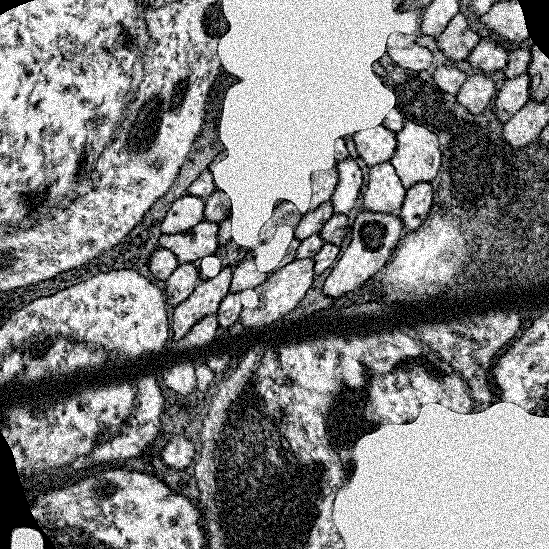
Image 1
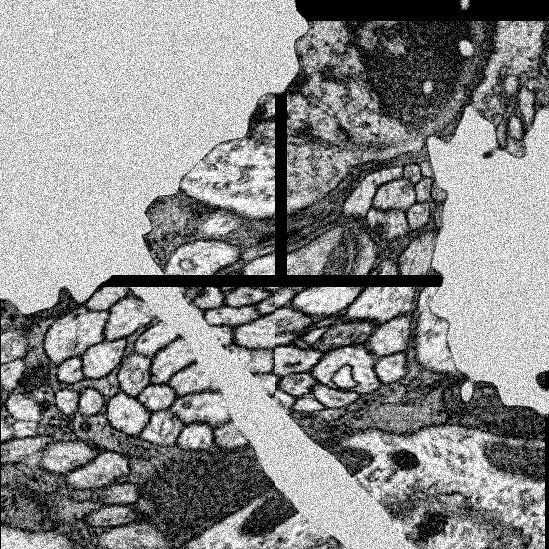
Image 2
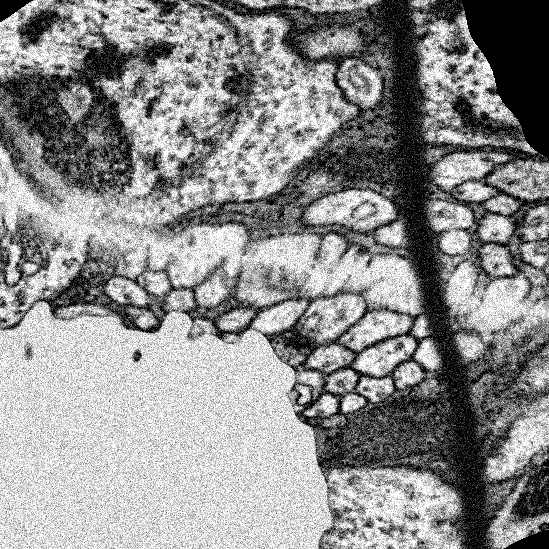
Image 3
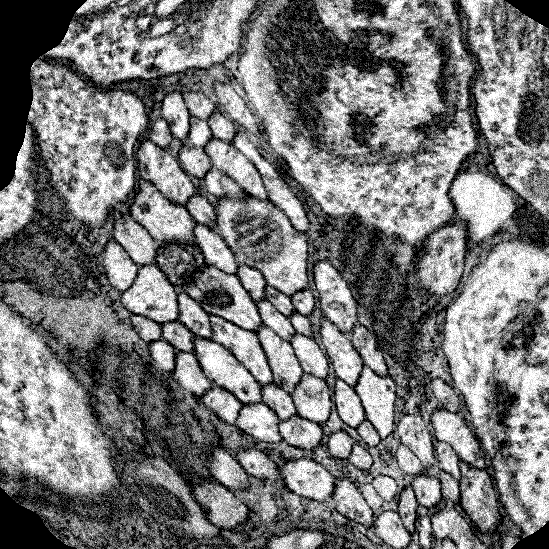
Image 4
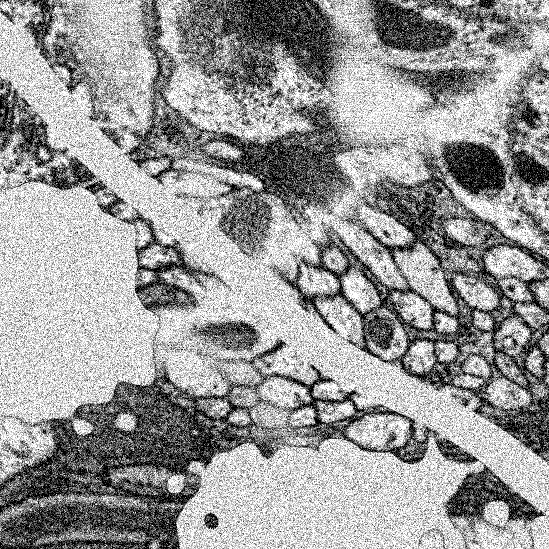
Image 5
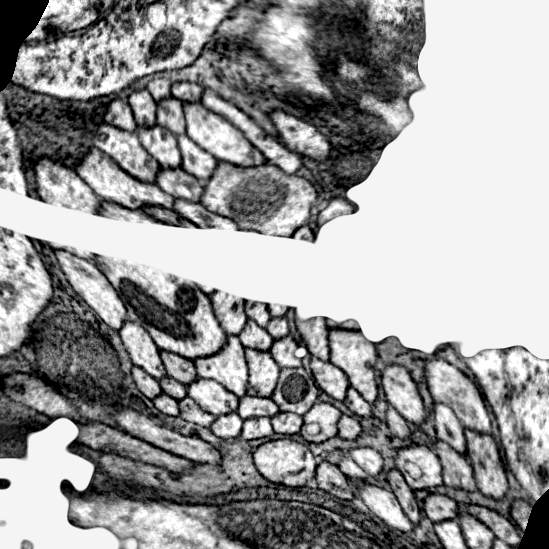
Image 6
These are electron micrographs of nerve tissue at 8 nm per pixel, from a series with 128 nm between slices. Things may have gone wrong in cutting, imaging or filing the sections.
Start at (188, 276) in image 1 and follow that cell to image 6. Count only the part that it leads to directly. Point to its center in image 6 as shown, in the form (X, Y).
(65, 194)

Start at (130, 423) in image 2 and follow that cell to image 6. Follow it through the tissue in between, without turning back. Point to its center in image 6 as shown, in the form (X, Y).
(286, 424)

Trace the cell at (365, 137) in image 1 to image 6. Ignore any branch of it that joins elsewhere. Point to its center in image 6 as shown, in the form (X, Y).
(333, 382)

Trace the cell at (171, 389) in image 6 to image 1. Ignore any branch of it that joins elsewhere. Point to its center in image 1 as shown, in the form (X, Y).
(218, 204)

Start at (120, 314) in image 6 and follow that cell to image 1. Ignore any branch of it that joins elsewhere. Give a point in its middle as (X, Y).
(163, 264)

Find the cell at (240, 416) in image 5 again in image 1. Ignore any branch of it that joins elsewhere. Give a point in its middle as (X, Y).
(203, 186)

